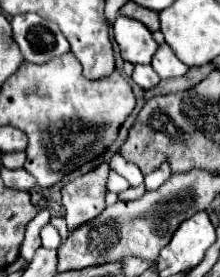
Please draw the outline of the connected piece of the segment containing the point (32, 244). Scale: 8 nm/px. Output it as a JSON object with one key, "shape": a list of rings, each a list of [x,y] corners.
{"shape":[[[38,211],[38,215],[26,226],[26,235],[20,247],[20,255],[30,261],[34,257],[34,251],[40,247],[40,229],[48,225],[50,221],[50,211]]]}

